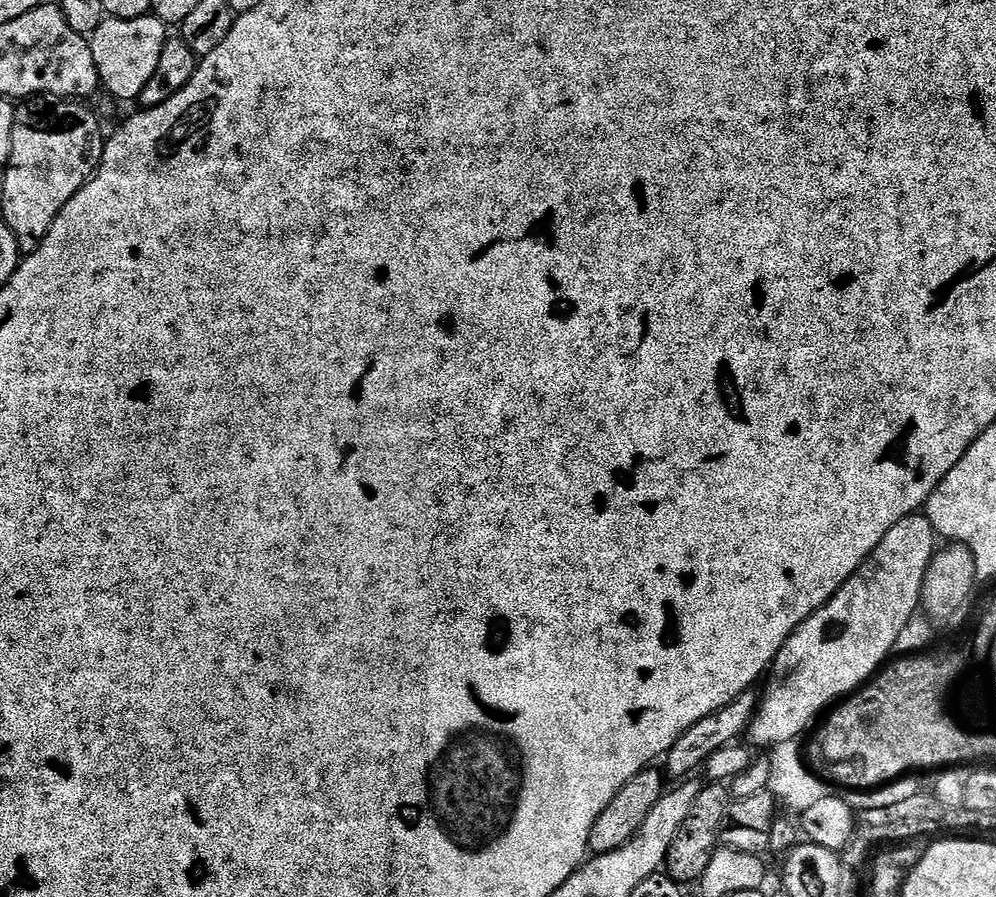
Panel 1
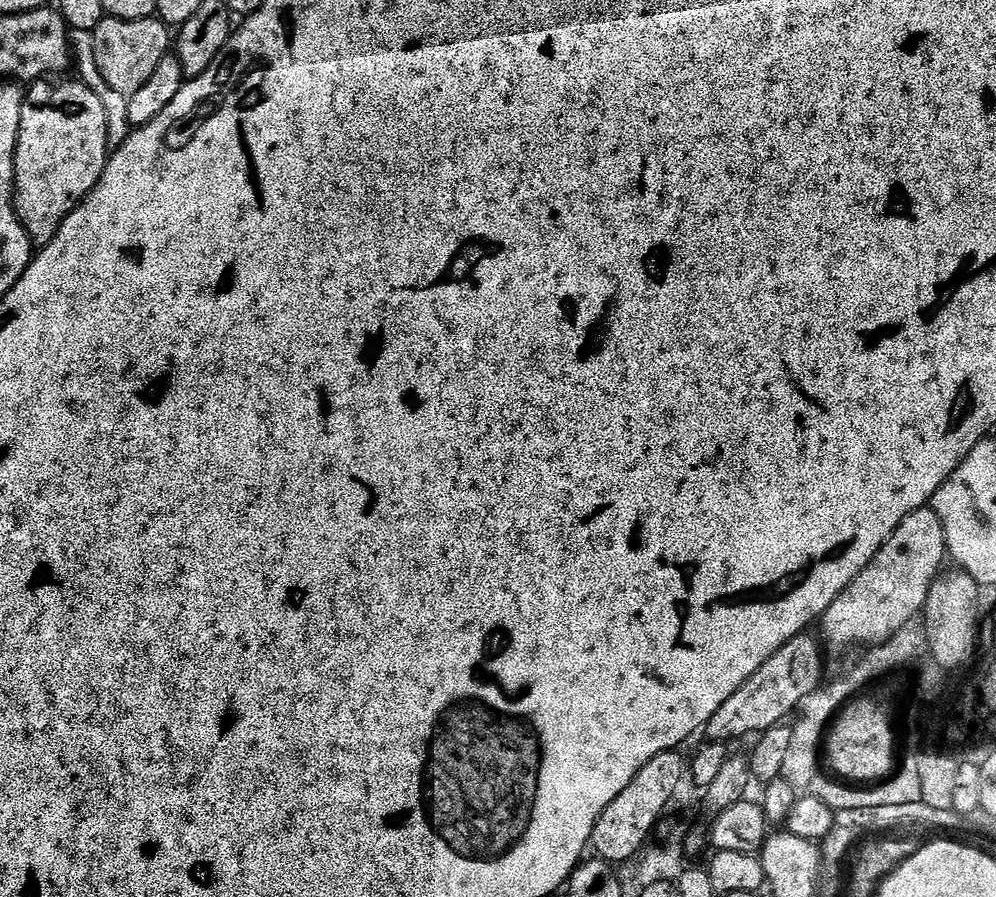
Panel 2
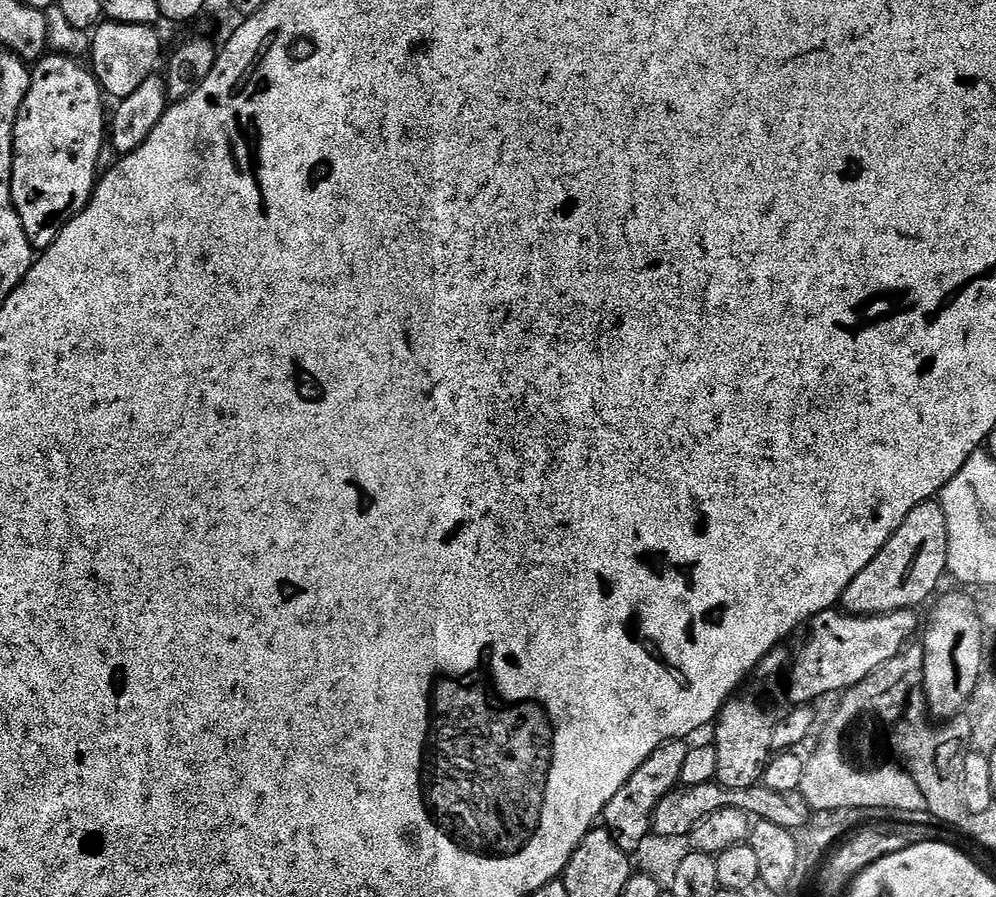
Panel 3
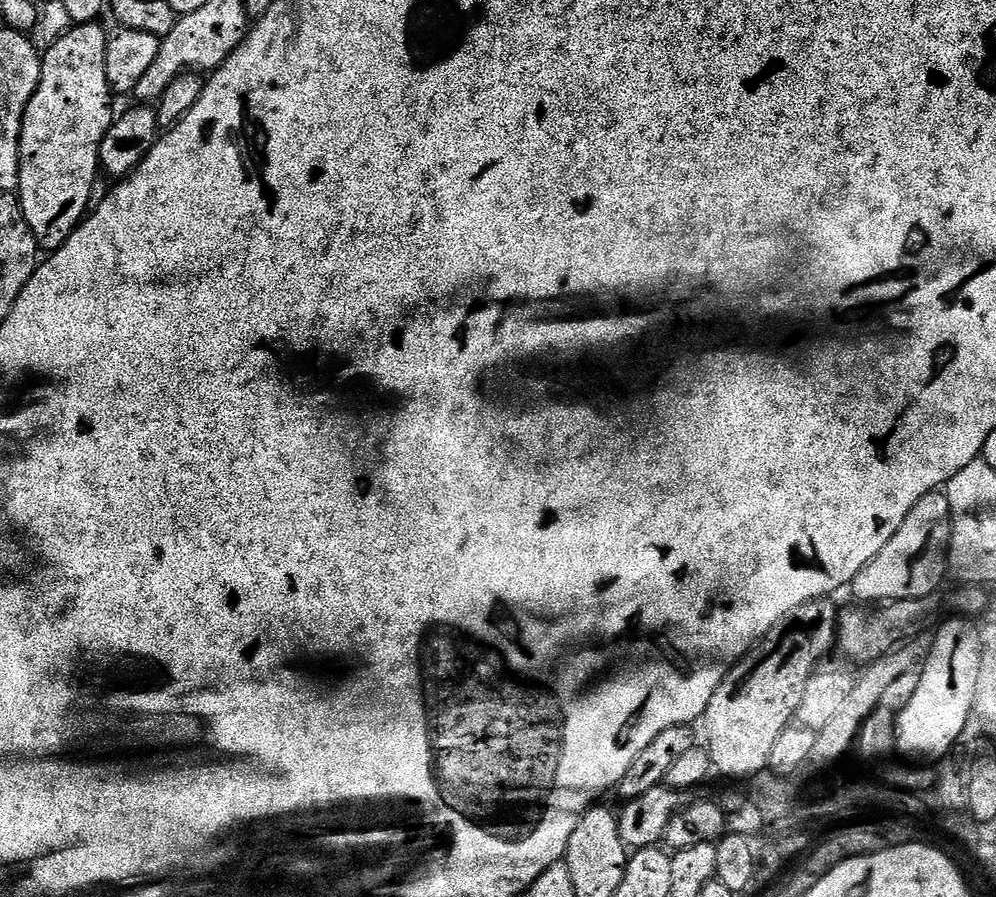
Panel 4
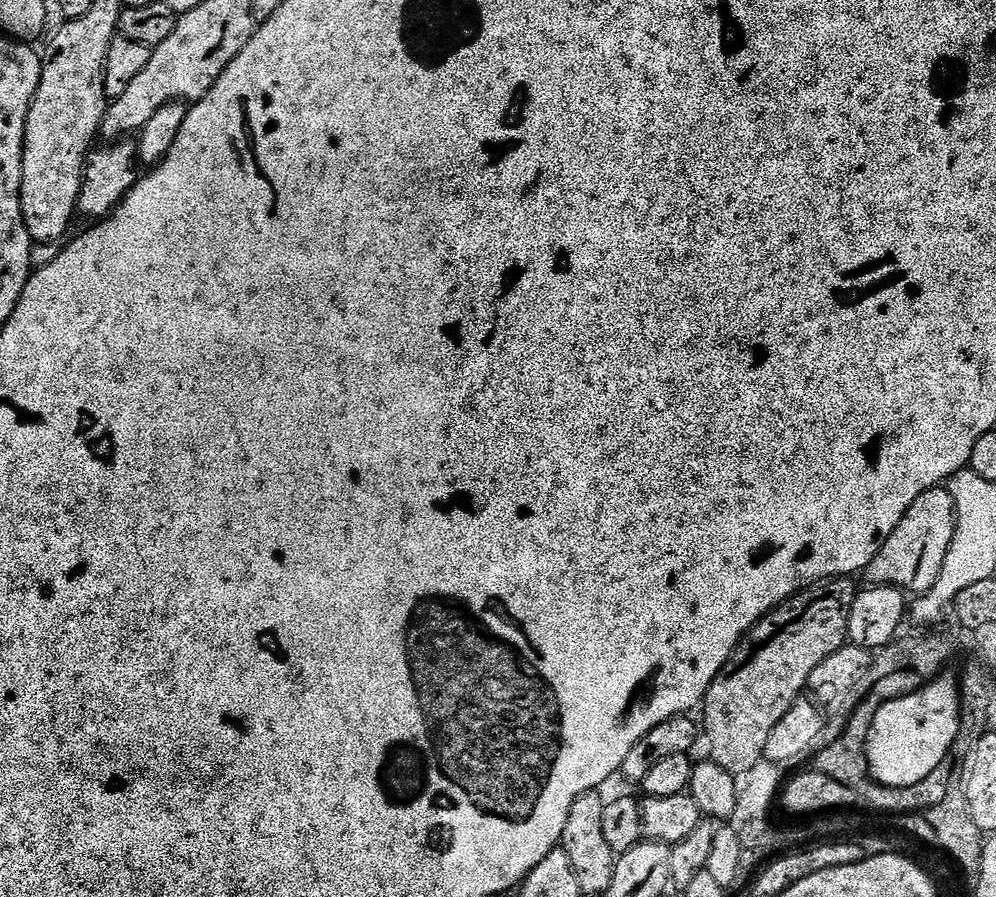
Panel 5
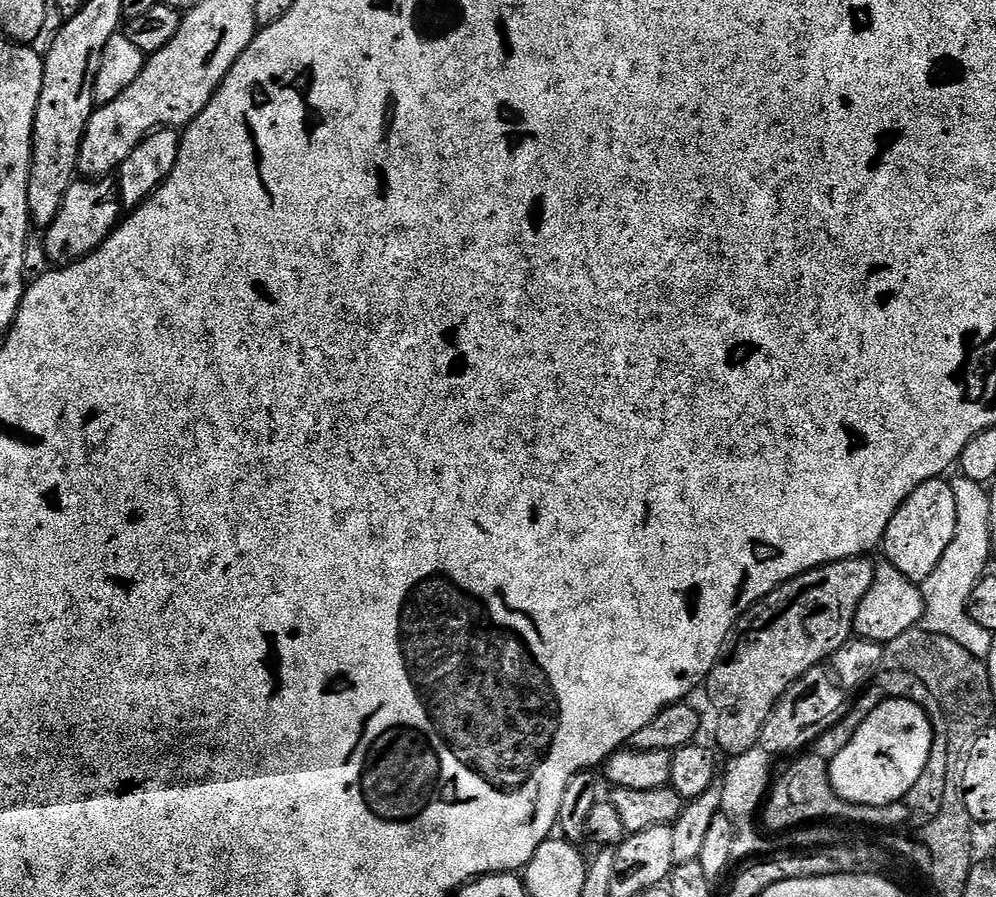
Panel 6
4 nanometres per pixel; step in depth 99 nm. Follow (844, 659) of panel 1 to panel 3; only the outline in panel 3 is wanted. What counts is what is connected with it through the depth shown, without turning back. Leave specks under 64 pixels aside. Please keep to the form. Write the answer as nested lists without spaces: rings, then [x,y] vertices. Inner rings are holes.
[[[931,499],[924,504],[914,506],[914,510],[906,514],[906,522],[898,526],[896,533],[886,542],[886,546],[882,546],[882,550],[873,558],[870,566],[866,566],[866,570],[862,570],[862,574],[858,574],[858,578],[854,578],[850,586],[846,586],[842,597],[843,611],[853,616],[877,616],[887,612],[897,612],[903,608],[919,609],[920,603],[939,586],[940,579],[945,579],[947,570],[946,514],[942,514],[940,503]]]

